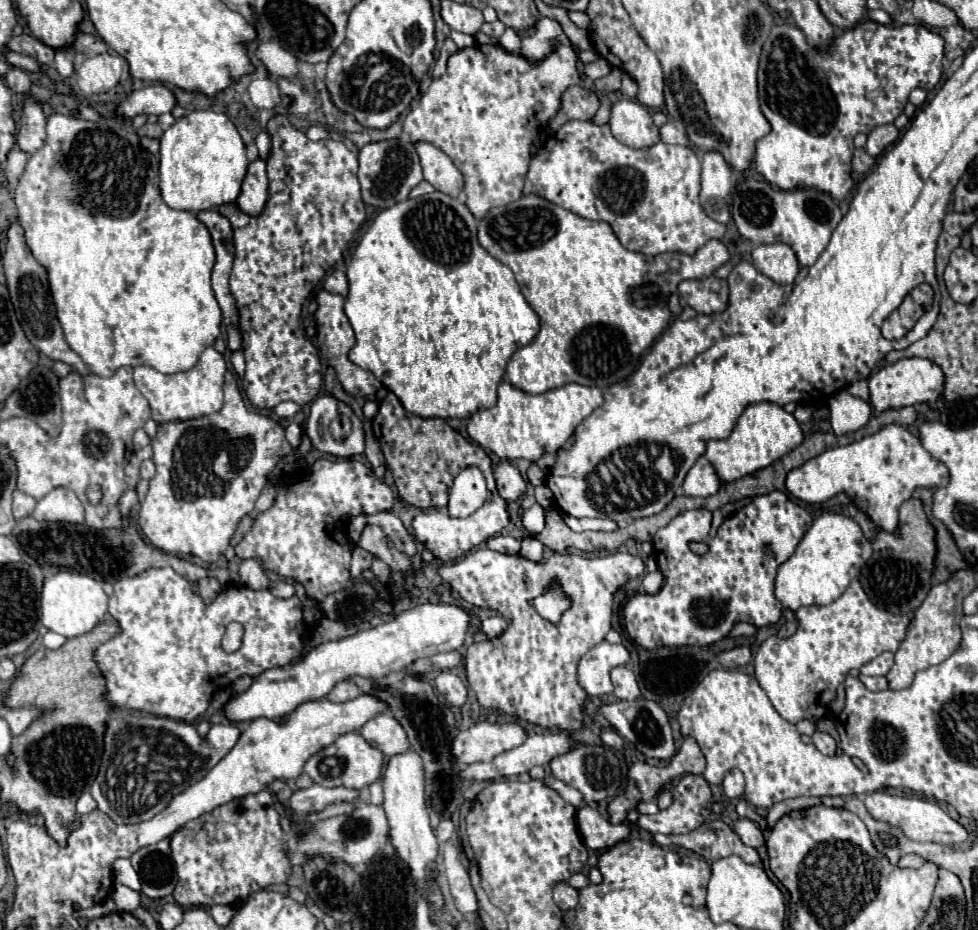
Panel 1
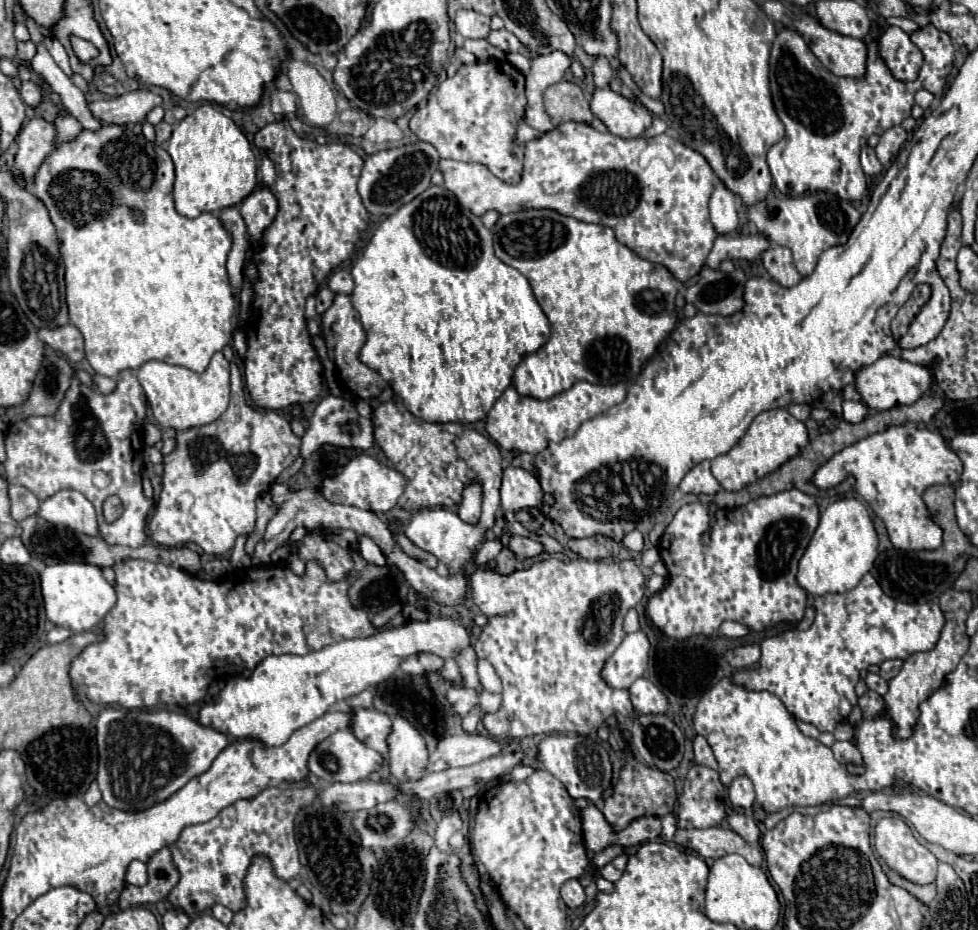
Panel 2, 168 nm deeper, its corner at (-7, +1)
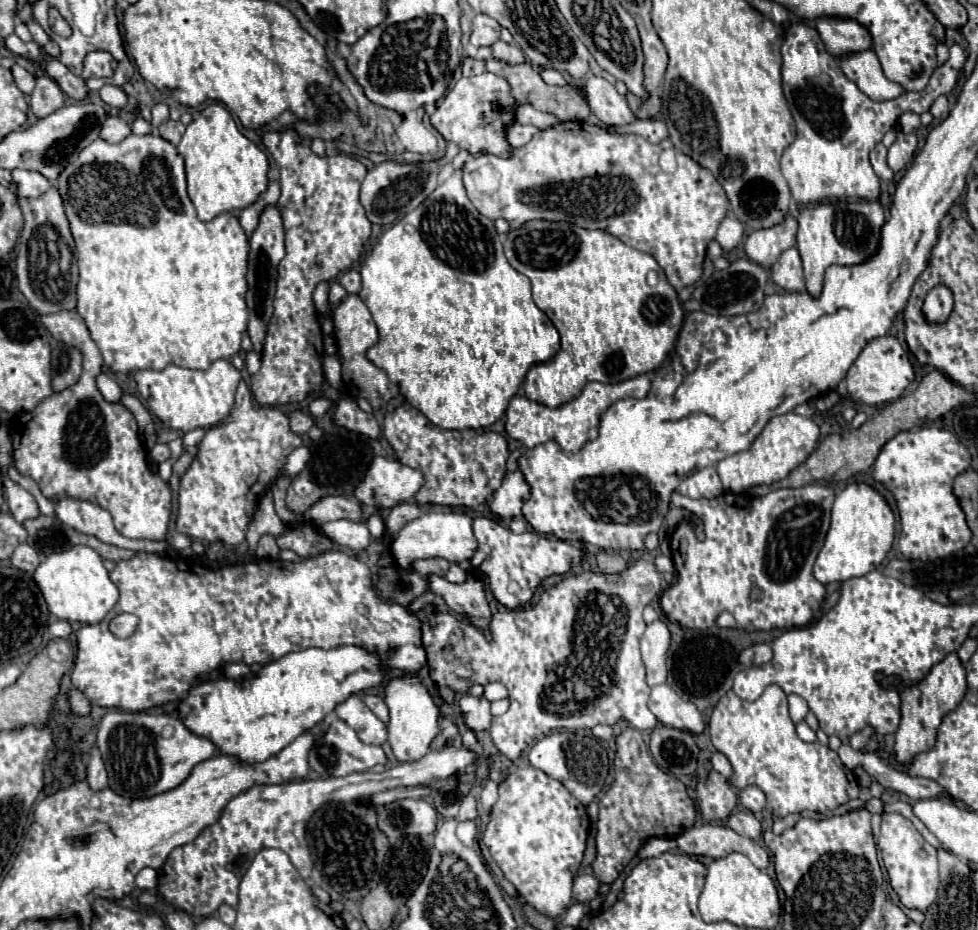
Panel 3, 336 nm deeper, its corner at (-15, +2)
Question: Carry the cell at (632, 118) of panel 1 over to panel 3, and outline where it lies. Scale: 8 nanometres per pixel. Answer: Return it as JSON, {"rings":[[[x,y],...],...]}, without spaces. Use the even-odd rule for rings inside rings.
{"rings":[[[589,77],[585,85],[587,103],[591,113],[609,127],[623,127],[637,121],[637,115],[629,109],[627,99],[603,77]]]}

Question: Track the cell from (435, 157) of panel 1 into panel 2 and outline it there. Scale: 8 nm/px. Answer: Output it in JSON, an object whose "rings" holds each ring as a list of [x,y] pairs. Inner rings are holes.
{"rings":[[[565,122],[543,136],[525,144],[523,172],[517,184],[495,178],[487,166],[441,160],[439,170],[445,176],[445,188],[451,190],[463,206],[475,216],[489,210],[511,214],[519,210],[549,208],[581,222],[611,226],[619,242],[641,258],[663,264],[679,280],[687,282],[705,264],[705,258],[717,238],[709,222],[707,202],[715,188],[715,174],[707,160],[663,134],[663,142],[671,148],[675,164],[665,176],[653,178],[653,172],[639,168],[639,154],[647,146],[645,138],[619,138],[601,134],[589,124]]]}

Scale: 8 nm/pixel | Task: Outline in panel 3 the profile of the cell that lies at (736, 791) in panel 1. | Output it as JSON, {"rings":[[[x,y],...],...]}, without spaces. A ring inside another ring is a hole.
{"rings":[[[749,785],[749,787],[739,791],[739,801],[745,809],[749,809],[753,813],[759,813],[765,807],[765,793],[759,787]]]}

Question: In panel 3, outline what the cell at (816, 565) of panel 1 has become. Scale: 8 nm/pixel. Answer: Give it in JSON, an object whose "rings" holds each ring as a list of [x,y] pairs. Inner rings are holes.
{"rings":[[[865,483],[847,485],[835,497],[831,527],[817,555],[813,575],[823,585],[863,577],[881,565],[881,561],[885,559],[893,545],[893,539],[895,539],[895,517],[887,501]]]}

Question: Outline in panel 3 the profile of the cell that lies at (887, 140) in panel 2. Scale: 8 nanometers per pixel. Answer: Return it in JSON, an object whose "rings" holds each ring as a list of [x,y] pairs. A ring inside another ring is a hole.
{"rings":[[[897,131],[897,139],[895,143],[889,147],[889,153],[887,153],[887,165],[897,173],[901,171],[903,167],[907,167],[907,163],[913,159],[915,151],[917,151],[917,137],[915,133],[903,133],[903,131]]]}

